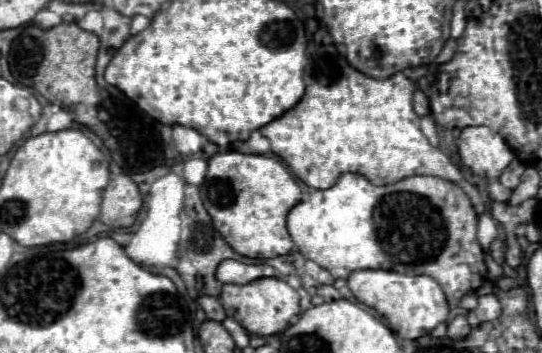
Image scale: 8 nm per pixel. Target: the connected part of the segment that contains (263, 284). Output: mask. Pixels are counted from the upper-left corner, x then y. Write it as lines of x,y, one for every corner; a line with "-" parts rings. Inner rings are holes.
277,277
255,279
247,285
223,285
219,301
227,315
235,317
235,321
239,321
249,333
263,337
287,329
291,319
299,315
299,293

